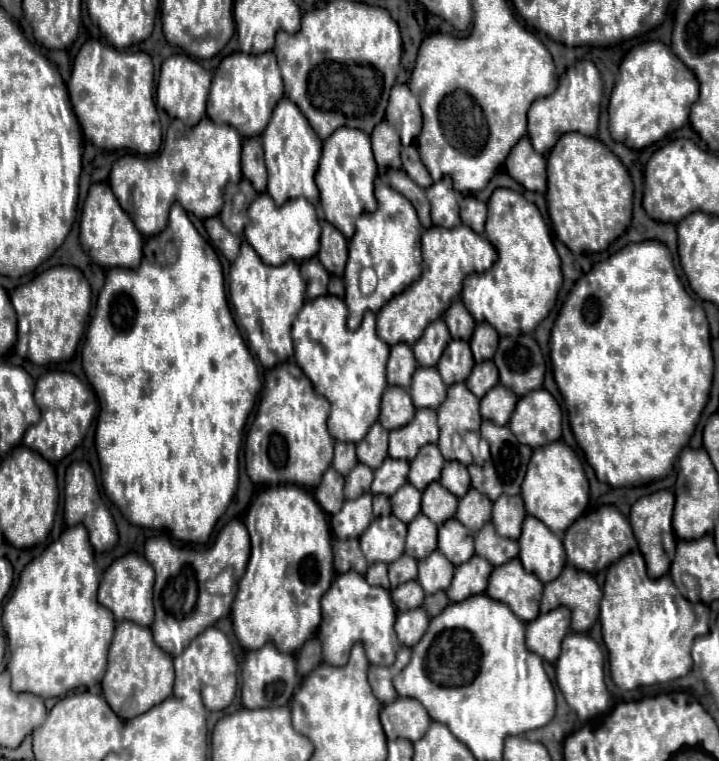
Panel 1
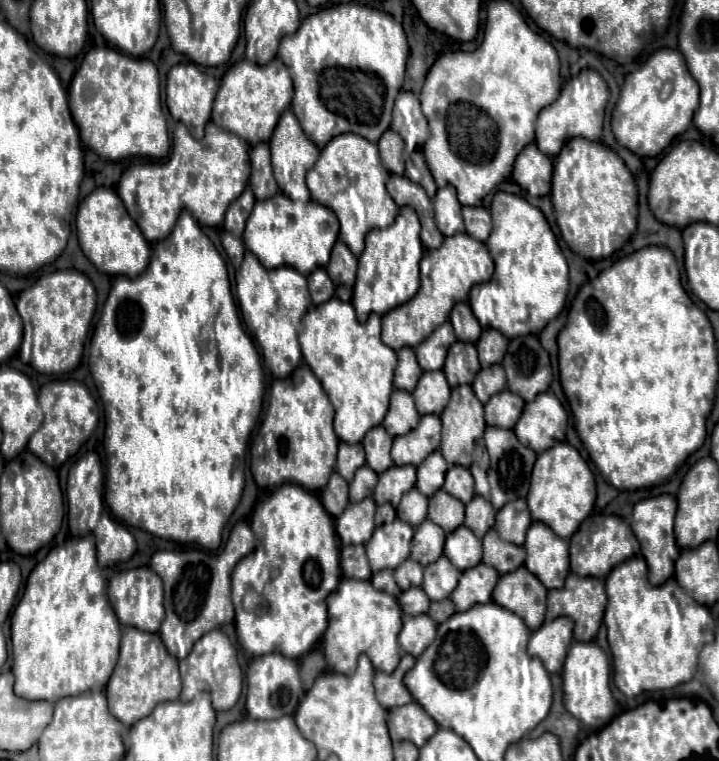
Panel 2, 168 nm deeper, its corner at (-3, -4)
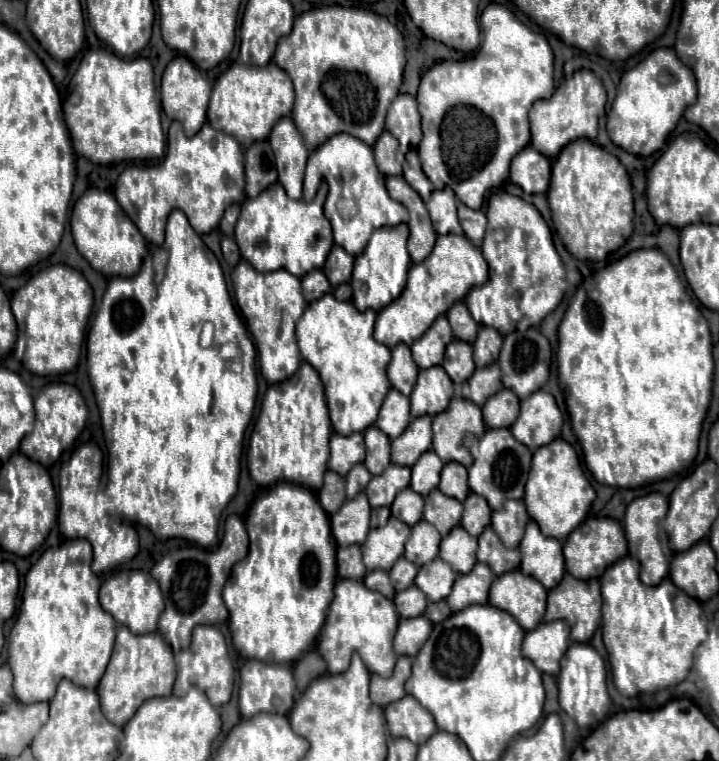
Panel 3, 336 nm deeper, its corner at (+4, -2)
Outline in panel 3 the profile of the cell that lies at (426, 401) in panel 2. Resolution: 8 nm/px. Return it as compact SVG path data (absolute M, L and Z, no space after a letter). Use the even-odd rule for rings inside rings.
M430 367L418 373L418 381L410 395L412 417L418 415L438 415L438 411L446 409L446 403L454 397L454 385L446 371L438 367Z

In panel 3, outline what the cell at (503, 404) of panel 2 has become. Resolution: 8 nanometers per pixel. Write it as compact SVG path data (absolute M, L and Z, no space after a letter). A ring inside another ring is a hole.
M510 389L494 393L482 407L486 427L510 427L510 423L514 423L514 419L518 417L518 403L520 399Z

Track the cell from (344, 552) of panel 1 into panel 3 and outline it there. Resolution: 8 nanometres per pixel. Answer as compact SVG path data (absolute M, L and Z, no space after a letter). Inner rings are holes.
M350 545L350 547L340 547L336 555L338 563L338 577L348 577L348 579L364 579L366 567L362 563L362 551L360 545Z

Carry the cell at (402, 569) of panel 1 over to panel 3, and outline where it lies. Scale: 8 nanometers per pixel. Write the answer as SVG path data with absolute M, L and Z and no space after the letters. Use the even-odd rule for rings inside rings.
M406 557L398 559L398 563L390 569L390 581L396 591L402 591L414 583L414 575L418 573L418 567L410 563Z

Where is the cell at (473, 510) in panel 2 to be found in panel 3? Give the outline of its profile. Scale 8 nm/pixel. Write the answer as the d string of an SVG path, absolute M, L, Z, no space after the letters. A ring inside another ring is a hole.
M470 493L470 495L466 497L466 501L464 501L462 527L464 527L470 535L478 537L478 535L484 531L484 527L490 525L490 515L492 515L492 509L488 507L486 499L482 499L480 495Z

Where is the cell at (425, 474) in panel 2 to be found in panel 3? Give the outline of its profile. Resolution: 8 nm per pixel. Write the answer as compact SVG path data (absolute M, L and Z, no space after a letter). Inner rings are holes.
M426 451L420 455L418 463L412 467L412 481L410 487L420 493L420 495L428 495L432 489L438 487L440 483L440 471L442 471L444 463L442 459L438 459L438 455L434 455L434 451Z

